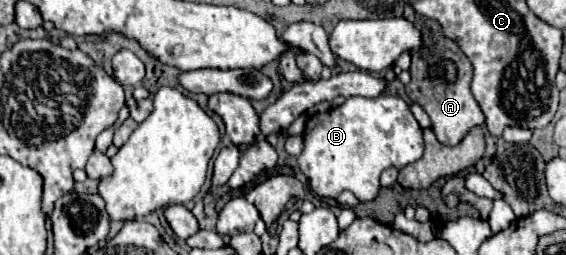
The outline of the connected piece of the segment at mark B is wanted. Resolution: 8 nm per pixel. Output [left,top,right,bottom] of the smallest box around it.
[298,94,422,202]

